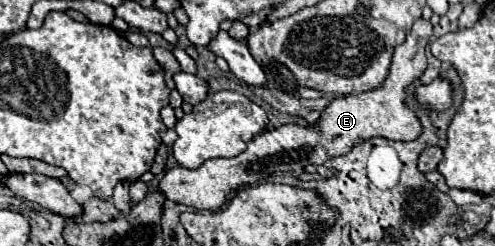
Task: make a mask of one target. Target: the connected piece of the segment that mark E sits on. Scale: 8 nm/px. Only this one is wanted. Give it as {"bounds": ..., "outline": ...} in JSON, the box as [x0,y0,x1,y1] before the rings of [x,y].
{"bounds":[159,18,433,210],"outline":[[[419,18],[411,32],[407,34],[407,40],[395,48],[393,62],[389,68],[389,76],[383,86],[355,94],[355,96],[343,96],[333,100],[327,110],[323,112],[323,120],[317,126],[297,126],[297,124],[285,124],[275,130],[261,132],[257,138],[253,138],[247,144],[247,150],[233,156],[233,158],[213,158],[207,160],[197,170],[187,170],[181,166],[169,168],[165,176],[159,180],[159,192],[177,204],[185,204],[197,210],[217,210],[227,200],[227,194],[231,190],[237,190],[245,184],[255,184],[261,180],[267,180],[271,172],[289,172],[289,170],[301,170],[309,164],[325,164],[329,158],[345,154],[355,144],[369,140],[373,136],[383,136],[389,140],[415,140],[421,134],[421,124],[413,110],[405,106],[405,88],[415,78],[419,78],[427,66],[425,48],[433,36],[433,26],[429,20]]]}

